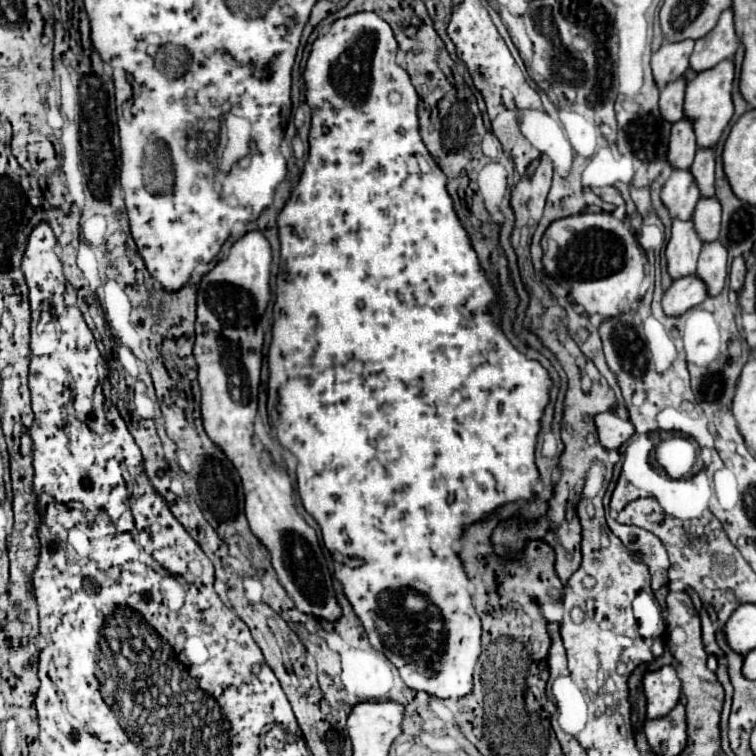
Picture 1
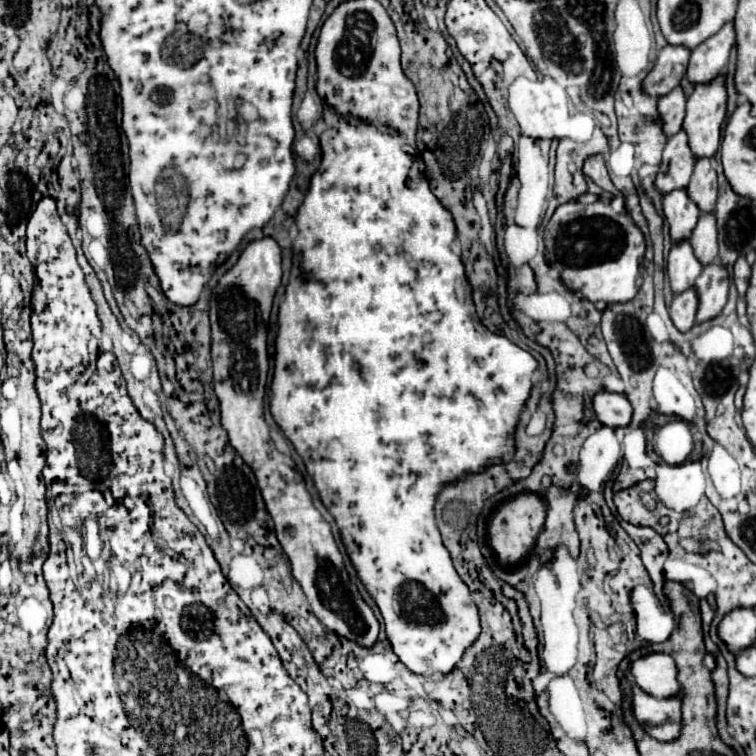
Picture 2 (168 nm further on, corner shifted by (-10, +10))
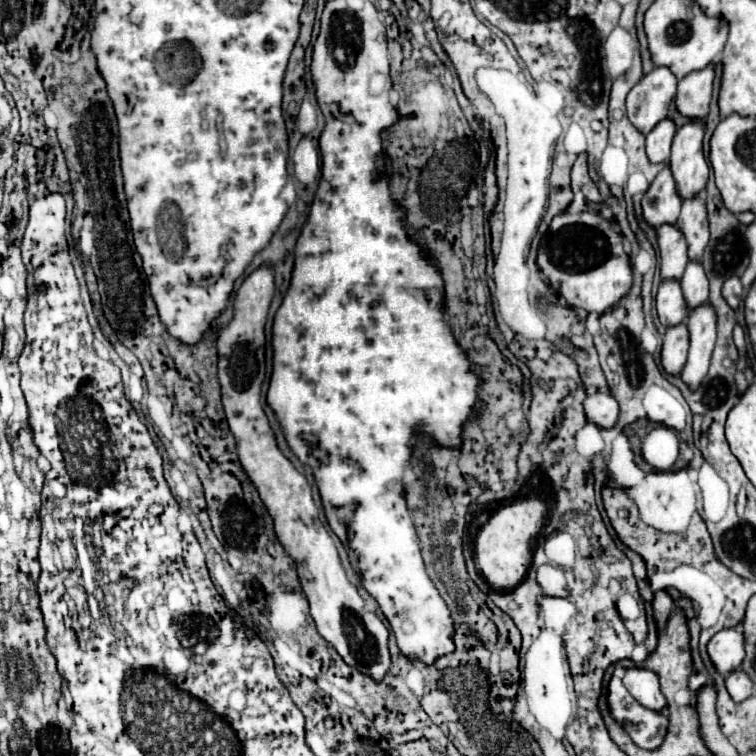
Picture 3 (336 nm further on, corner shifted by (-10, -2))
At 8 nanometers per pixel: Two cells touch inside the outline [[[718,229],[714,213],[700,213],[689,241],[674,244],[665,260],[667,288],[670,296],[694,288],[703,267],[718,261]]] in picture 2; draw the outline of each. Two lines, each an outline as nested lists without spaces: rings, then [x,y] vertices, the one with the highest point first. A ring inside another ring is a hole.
[[[700,213],[689,241],[695,258],[704,267],[718,261],[718,229],[714,213]]]
[[[684,240],[674,244],[665,260],[668,278],[666,286],[668,292],[671,286],[671,297],[686,292],[688,288],[694,288],[695,280],[700,276],[704,266],[695,258],[690,241]]]

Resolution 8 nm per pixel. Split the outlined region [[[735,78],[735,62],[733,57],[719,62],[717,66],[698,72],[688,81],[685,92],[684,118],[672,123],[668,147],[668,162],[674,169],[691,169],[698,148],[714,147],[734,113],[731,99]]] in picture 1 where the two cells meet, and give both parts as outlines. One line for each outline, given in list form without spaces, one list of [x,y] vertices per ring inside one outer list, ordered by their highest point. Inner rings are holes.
[[[733,57],[719,62],[717,66],[698,72],[688,81],[685,92],[684,117],[695,121],[695,136],[698,148],[714,147],[726,126],[729,125],[734,113],[734,103],[731,99],[735,78],[735,62]]]
[[[688,117],[672,123],[667,154],[670,167],[691,169],[698,150],[694,124]]]

